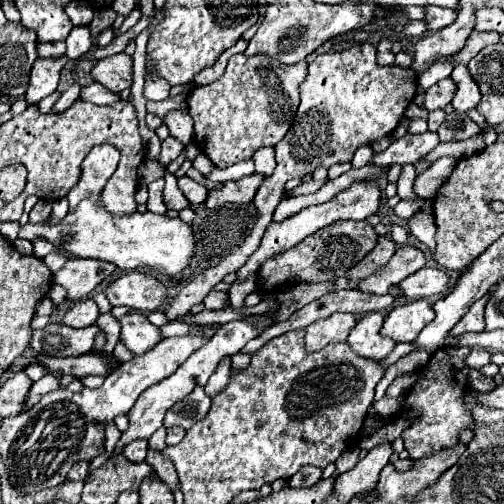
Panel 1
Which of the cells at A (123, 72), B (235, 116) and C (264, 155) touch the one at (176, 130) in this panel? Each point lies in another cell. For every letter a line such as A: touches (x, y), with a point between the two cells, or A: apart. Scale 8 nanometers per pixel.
A: apart
B: touches (192, 123)
C: apart

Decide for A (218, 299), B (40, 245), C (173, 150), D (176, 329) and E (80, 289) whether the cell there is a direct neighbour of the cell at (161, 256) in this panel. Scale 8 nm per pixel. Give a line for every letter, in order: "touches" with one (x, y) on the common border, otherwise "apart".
A: apart
B: touches (53, 245)
C: apart
D: apart
E: touches (96, 259)

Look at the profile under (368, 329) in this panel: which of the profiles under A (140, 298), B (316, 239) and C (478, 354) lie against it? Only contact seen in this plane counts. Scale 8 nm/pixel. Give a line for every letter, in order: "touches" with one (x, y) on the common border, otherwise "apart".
A: apart
B: apart
C: apart

